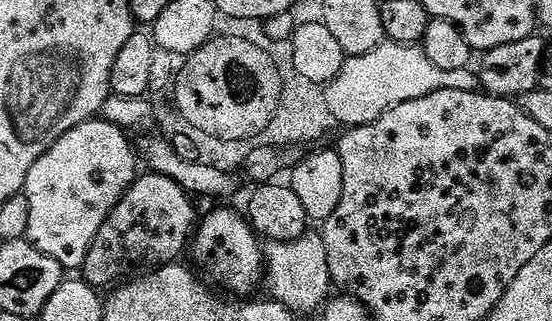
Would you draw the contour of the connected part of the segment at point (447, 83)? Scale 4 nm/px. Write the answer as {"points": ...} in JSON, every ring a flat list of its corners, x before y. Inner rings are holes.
{"points":[[400,45,397,52,399,62,392,73,391,53,387,47,346,58,340,73,325,85,329,111,339,125,354,127,373,123,383,113,390,111,393,101,400,105,413,99,421,99,425,95,433,95,442,89,474,93,480,88,479,78,470,68,441,71,441,67,436,67,422,48,413,45],[391,93,395,98,391,98]]}

